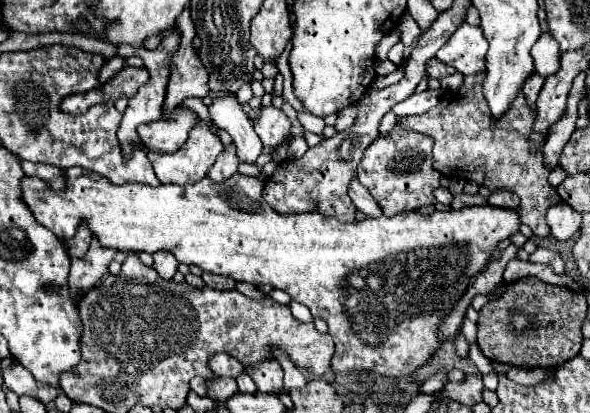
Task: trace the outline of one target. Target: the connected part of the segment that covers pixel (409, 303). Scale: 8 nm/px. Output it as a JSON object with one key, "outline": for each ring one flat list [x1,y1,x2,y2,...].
{"outline":[[70,167,64,171,64,179,66,179,66,189,64,191,52,191,48,181,42,181,38,177,22,177,20,185,22,185,22,201,26,203,26,207,32,211,32,215,36,217,36,221,40,225,44,225,46,229,50,229,52,233,56,233,56,237,60,237,60,241,68,241,74,237,74,233,78,231,80,223,86,221,90,233,100,241,100,247,106,249,116,249,116,251,132,251,132,253,156,253,156,251,170,251,178,263,186,263,186,265,196,265,202,271,208,273,216,273,216,275,226,275,232,277,236,281,246,281,252,283,256,287,260,285,272,285,276,289,286,291,294,301,304,303,314,317,320,317,328,323,328,333,334,337,336,343,336,353,332,357,332,369,340,371,340,373,350,373,350,371,370,371,376,375,386,375,386,377,410,377,414,375,414,371,418,371,422,365,426,365,426,359,432,359,434,353,440,349,438,345,438,337,436,337,436,329,438,323,444,319,444,315,448,315,452,311,452,307,458,303,458,299,464,295,466,287,474,281,474,277,488,265,488,253,492,253,496,249,496,245,502,239,508,239,512,233,518,231,520,227,520,217,518,213,512,213,508,209,498,209,498,207,464,207,460,211,436,211,432,215,422,215,416,211,410,213,400,213,396,217,378,217,378,219,364,219,362,223,340,223,338,219,320,215,320,213,300,213,300,215,280,215,276,213,272,207,268,207,268,203,262,197,262,181,256,177,248,177,242,173,232,175,230,179,222,181,222,183,214,183,208,177,200,179,198,183,192,185,158,185,158,187,150,187,144,183,124,183,124,185,114,185,110,183,106,177,100,177,98,173,86,171,82,167]]}

